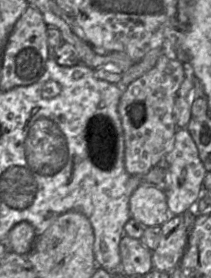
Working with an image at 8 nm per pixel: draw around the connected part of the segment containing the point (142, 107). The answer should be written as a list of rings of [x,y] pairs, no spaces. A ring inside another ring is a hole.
[[[164,54],[153,68],[123,91],[118,112],[125,140],[124,165],[131,176],[144,175],[156,165],[163,165],[166,155],[172,150],[177,131],[175,98],[185,77],[183,63]]]

